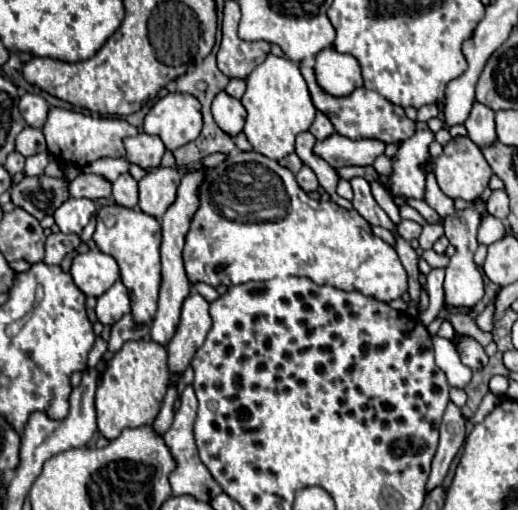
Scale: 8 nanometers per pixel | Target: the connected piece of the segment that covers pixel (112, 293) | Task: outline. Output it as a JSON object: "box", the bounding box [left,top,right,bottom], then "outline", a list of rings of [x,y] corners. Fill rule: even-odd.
{"box":[96,280,130,324],"outline":[[[118,280],[110,290],[106,290],[96,304],[96,316],[102,324],[114,324],[118,318],[130,312],[130,296],[126,286]]]}

